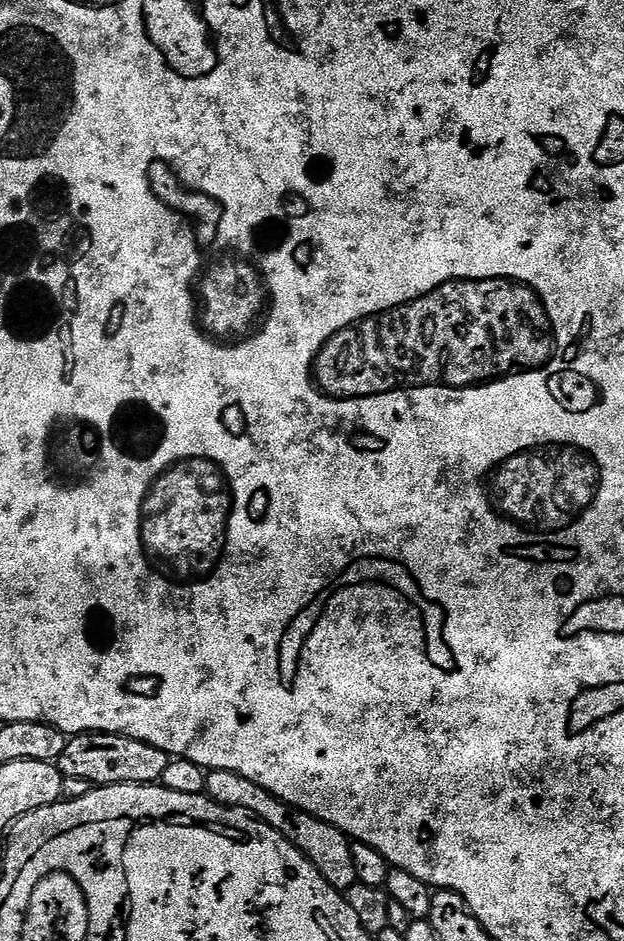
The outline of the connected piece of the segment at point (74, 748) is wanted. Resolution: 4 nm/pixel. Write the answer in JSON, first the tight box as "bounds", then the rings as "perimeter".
{"bounds":[58,732,170,786],"perimeter":[[[93,732],[69,739],[58,761],[61,774],[69,781],[85,780],[88,786],[106,784],[155,784],[163,781],[170,757],[146,742],[128,736],[111,736],[108,732]]]}

